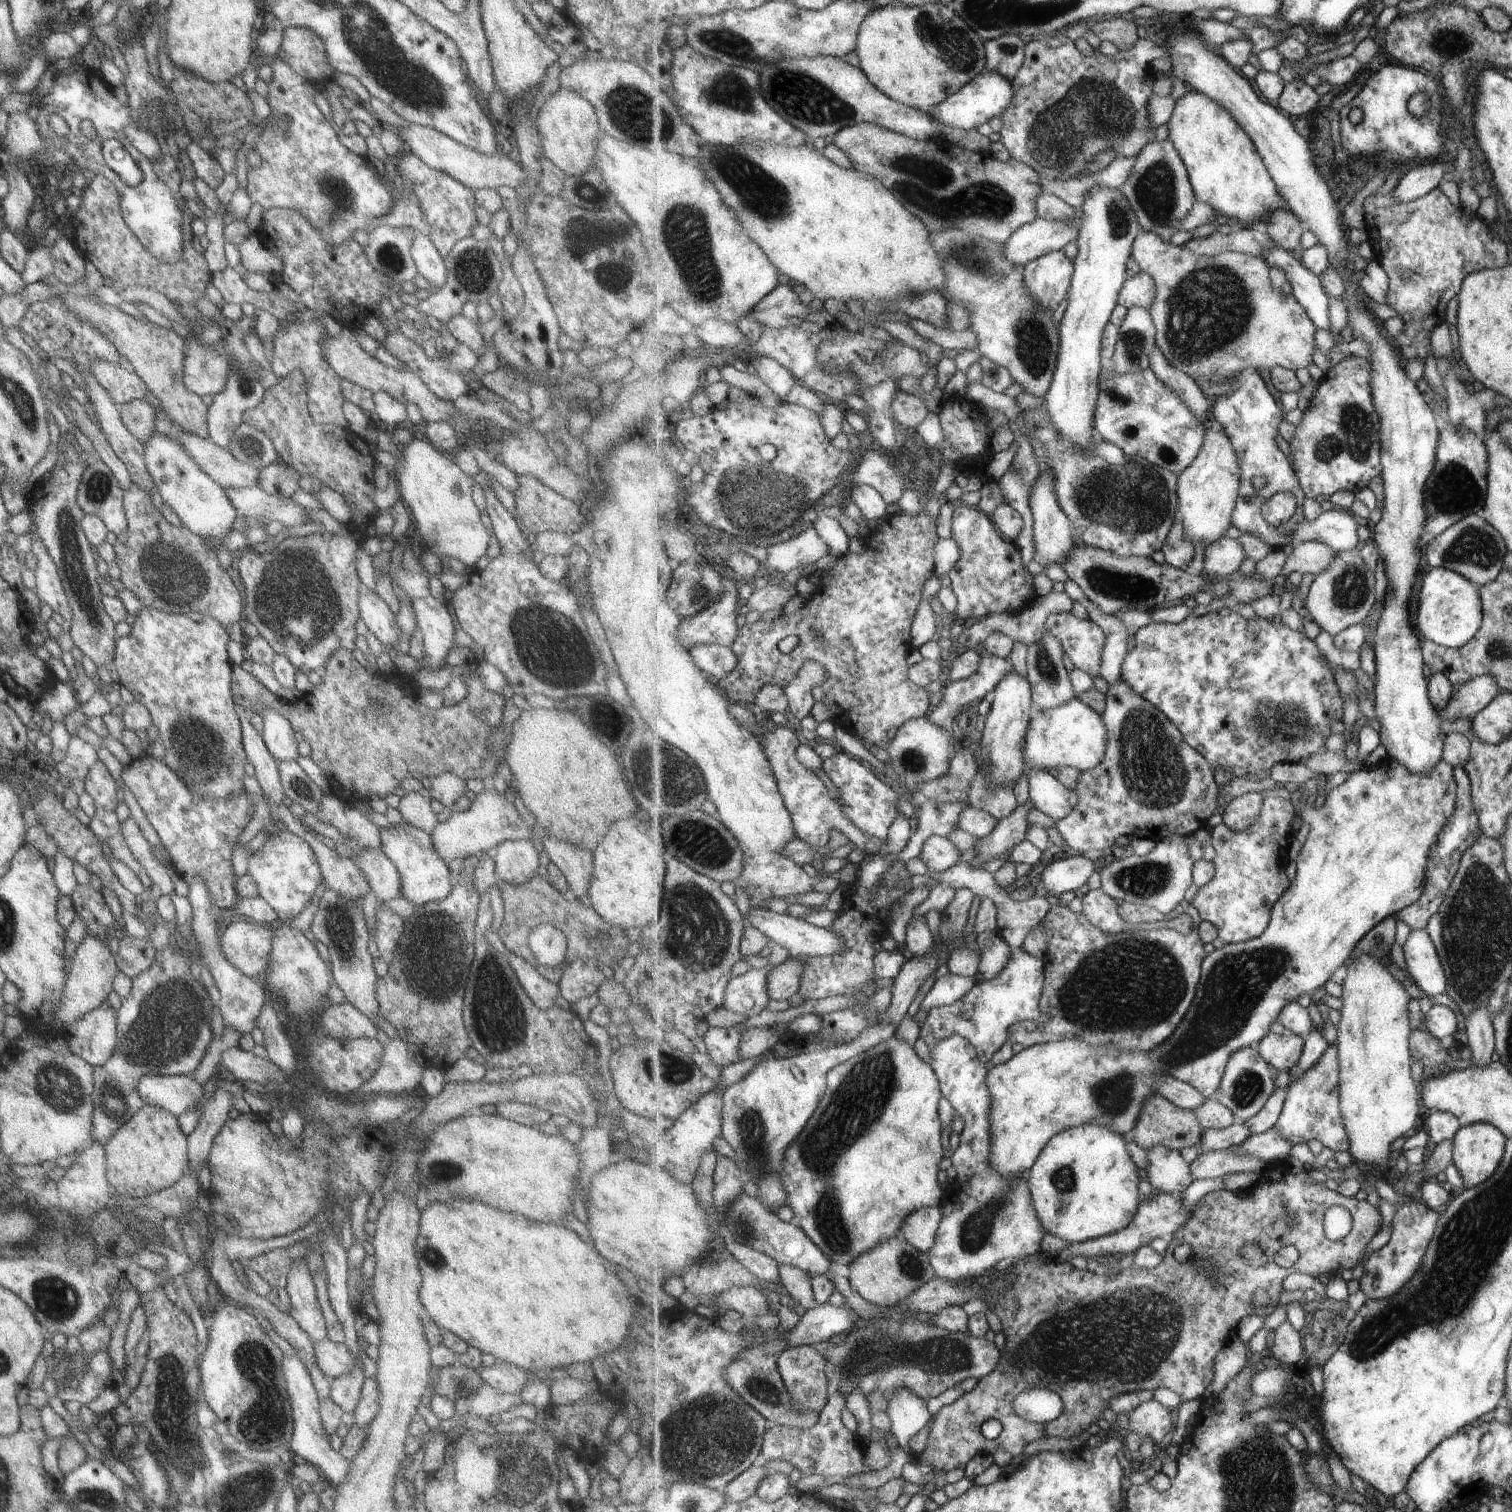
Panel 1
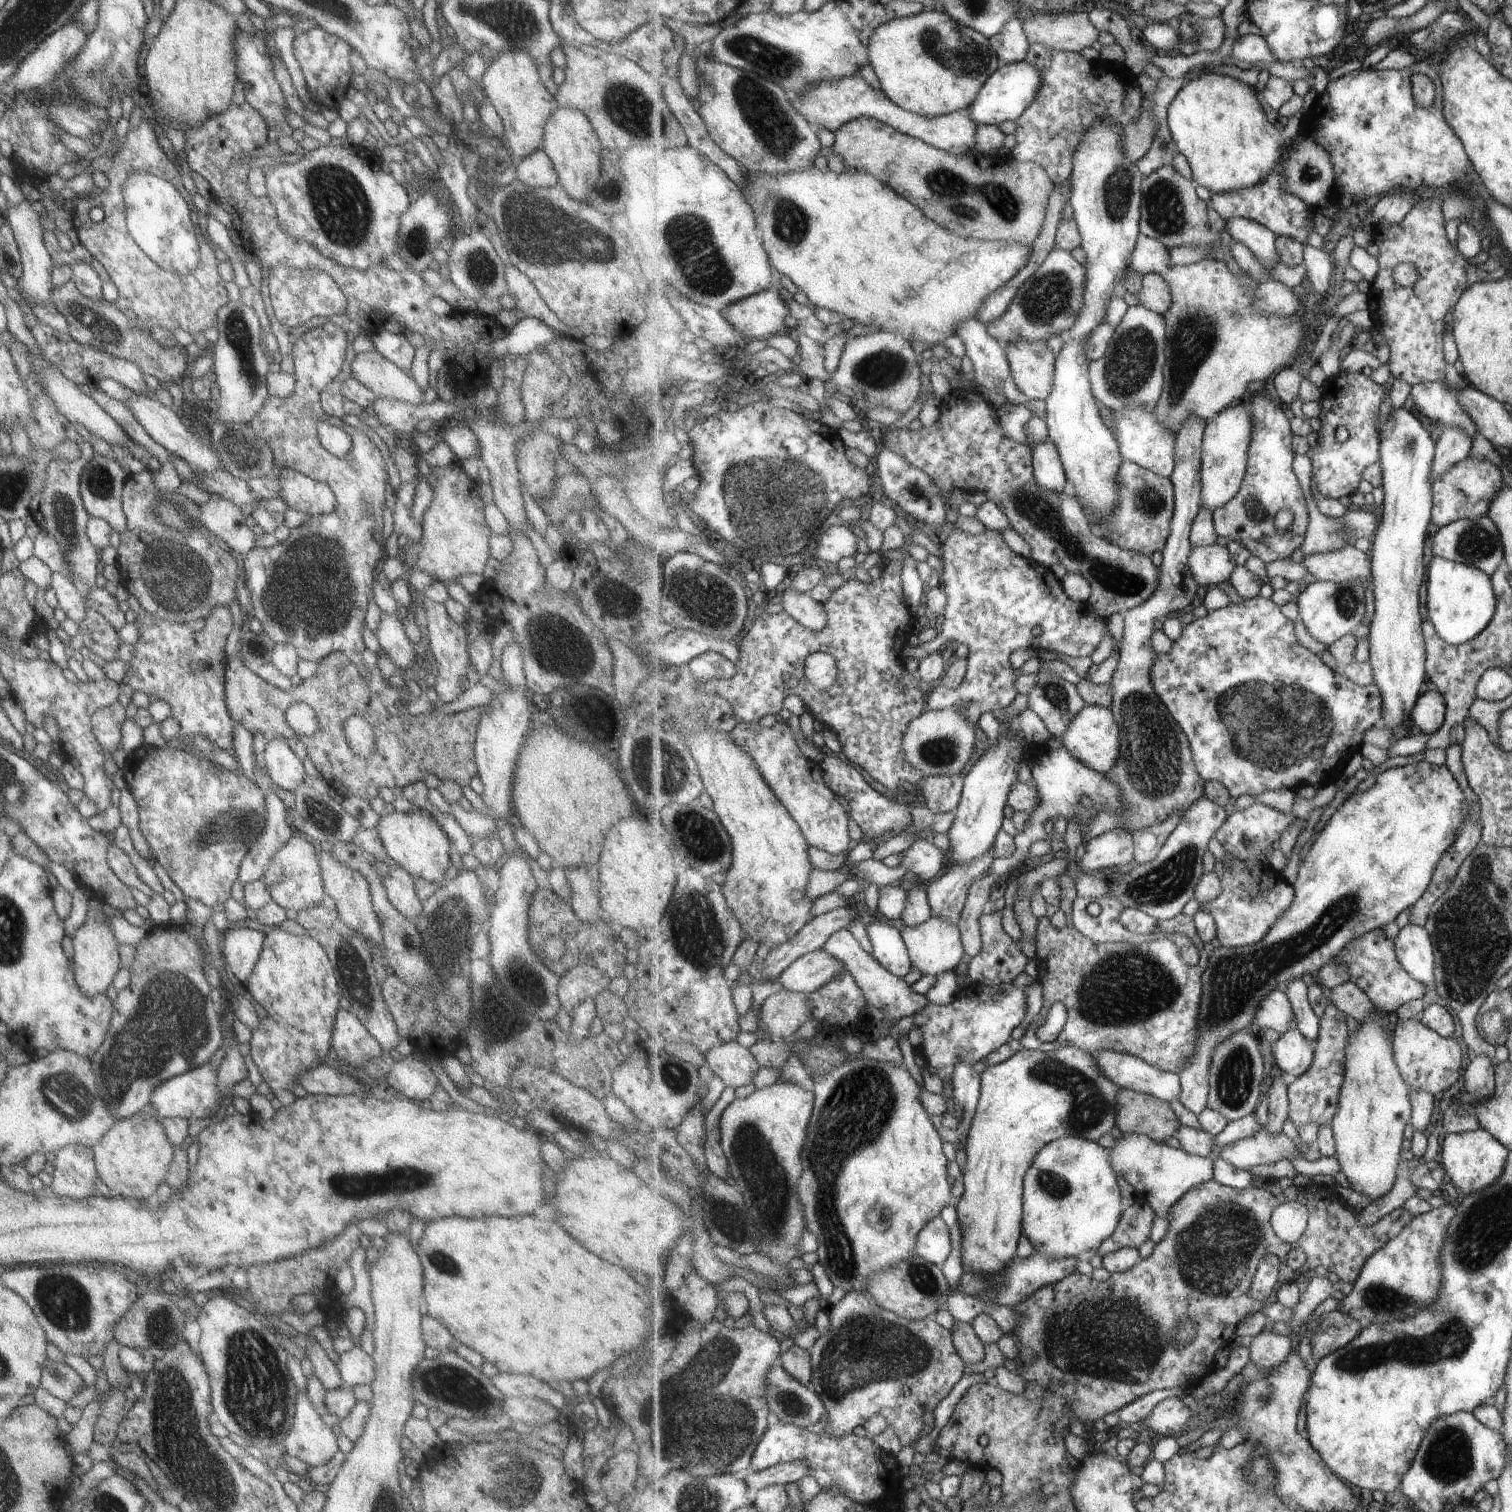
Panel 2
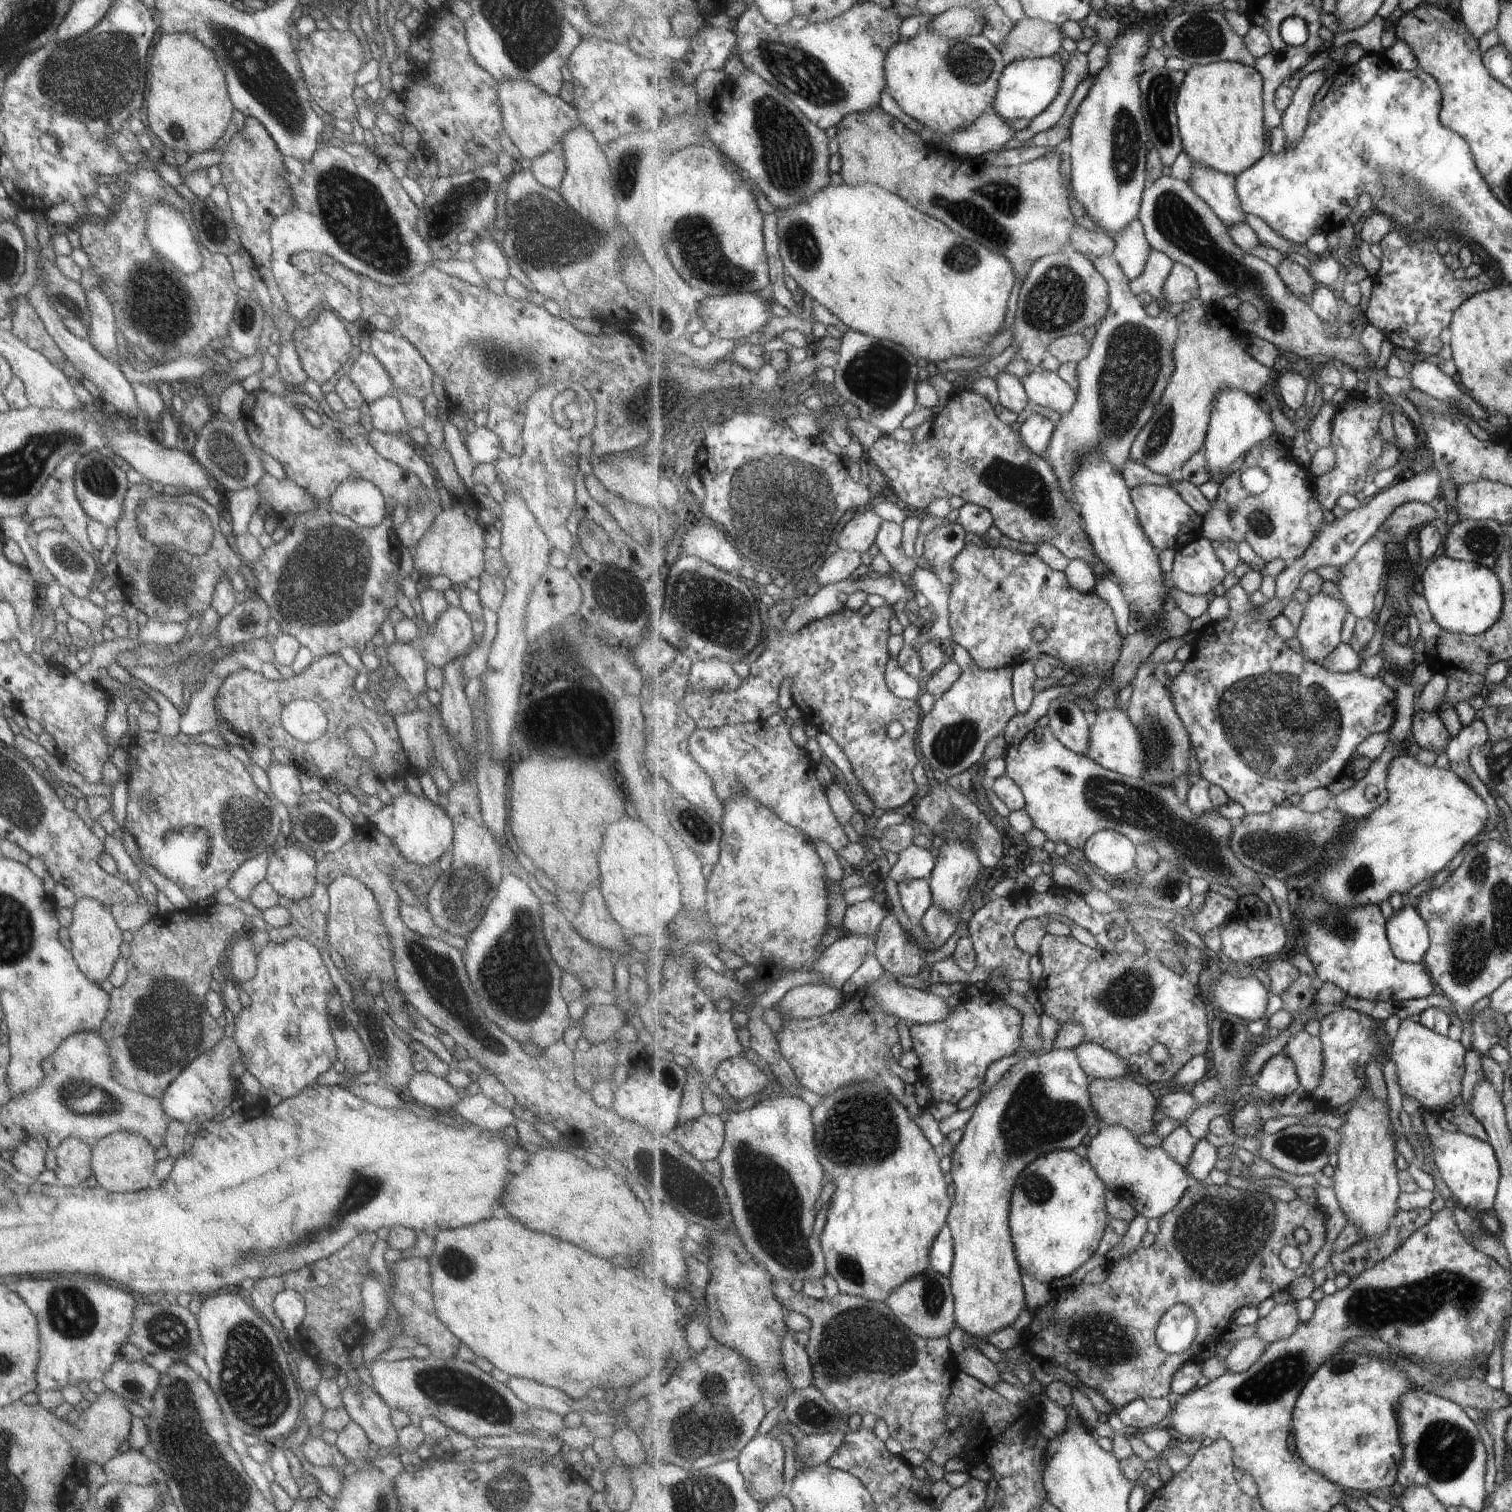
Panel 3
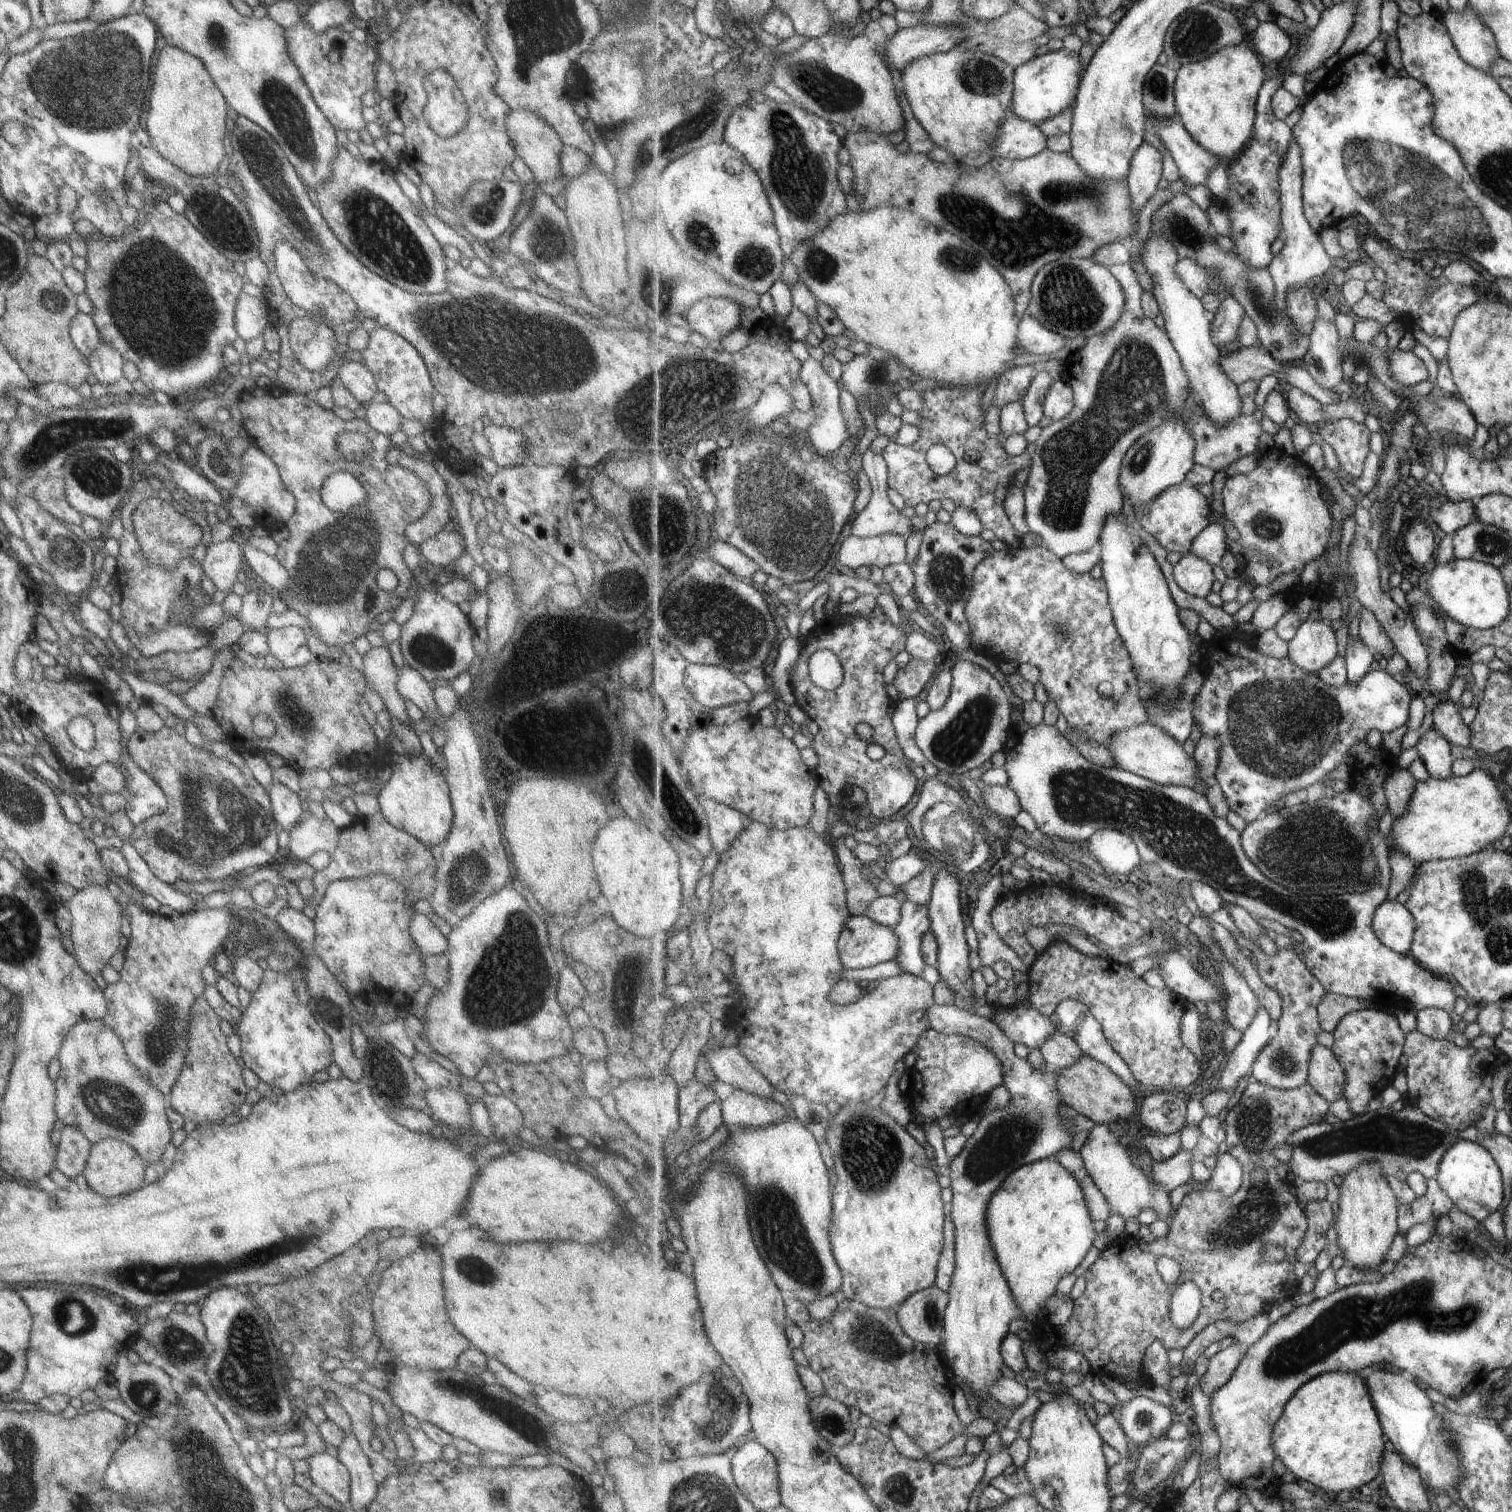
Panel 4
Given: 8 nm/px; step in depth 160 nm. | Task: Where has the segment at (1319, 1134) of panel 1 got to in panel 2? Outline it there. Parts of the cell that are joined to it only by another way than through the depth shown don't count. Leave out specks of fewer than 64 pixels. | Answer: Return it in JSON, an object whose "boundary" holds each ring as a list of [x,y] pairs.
{"boundary":[[[1329,1002],[1325,1014],[1321,1015],[1321,1032],[1316,1040],[1316,1056],[1305,1074],[1291,1079],[1288,1088],[1290,1098],[1289,1118],[1299,1128],[1308,1122],[1316,1122],[1320,1128],[1331,1125],[1336,1111],[1340,1109],[1340,1092],[1344,1085],[1345,1061],[1350,1039],[1347,1028],[1347,1013]]]}

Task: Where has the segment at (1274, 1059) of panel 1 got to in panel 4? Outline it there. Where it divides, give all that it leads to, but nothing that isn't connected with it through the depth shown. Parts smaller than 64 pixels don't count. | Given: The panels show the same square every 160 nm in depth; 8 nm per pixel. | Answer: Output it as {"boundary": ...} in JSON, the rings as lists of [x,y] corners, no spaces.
{"boundary":[[[1317,1043],[1312,1050],[1308,1084],[1325,1100],[1335,1102],[1346,1098],[1346,1070],[1333,1049]]]}

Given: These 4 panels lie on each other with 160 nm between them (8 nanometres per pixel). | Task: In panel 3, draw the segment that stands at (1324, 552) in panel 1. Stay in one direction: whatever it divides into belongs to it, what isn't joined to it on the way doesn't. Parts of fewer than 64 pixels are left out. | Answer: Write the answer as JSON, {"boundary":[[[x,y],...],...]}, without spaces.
{"boundary":[[[1373,535],[1353,557],[1351,562],[1341,567],[1342,578],[1337,584],[1343,595],[1350,612],[1358,619],[1371,619],[1377,621],[1379,612],[1380,596],[1382,592],[1383,574],[1388,564],[1388,554],[1385,552],[1385,542],[1378,540]]]}

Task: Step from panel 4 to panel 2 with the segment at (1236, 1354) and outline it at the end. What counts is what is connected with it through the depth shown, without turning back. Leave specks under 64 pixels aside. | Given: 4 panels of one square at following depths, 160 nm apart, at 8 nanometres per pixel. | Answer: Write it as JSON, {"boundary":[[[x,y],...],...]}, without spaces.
{"boundary":[[[1263,1331],[1252,1340],[1249,1346],[1249,1359],[1258,1369],[1274,1368],[1286,1361],[1293,1349],[1297,1348],[1289,1335]]]}

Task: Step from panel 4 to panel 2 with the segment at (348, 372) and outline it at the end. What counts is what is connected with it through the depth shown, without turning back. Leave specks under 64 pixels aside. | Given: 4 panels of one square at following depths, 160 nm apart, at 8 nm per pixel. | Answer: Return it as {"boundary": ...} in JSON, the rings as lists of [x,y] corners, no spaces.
{"boundary":[[[373,349],[359,352],[350,363],[350,374],[371,391],[374,398],[389,397],[412,405],[422,403],[422,391],[411,376]]]}

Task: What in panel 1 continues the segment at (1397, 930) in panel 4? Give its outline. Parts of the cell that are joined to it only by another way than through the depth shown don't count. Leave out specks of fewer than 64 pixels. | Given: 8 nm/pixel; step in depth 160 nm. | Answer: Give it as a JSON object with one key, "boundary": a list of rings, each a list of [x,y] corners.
{"boundary":[[[1412,929],[1402,946],[1406,970],[1429,995],[1445,995],[1447,977],[1437,947],[1427,929]]]}

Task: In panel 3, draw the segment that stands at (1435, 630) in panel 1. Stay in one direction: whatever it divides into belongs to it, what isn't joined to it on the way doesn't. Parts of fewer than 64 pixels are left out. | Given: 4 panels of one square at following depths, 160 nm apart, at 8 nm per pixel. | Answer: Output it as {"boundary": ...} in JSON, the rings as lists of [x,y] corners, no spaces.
{"boundary":[[[1439,554],[1424,570],[1423,596],[1428,600],[1436,621],[1449,632],[1480,635],[1500,620],[1504,609],[1504,587],[1492,568],[1452,559]]]}

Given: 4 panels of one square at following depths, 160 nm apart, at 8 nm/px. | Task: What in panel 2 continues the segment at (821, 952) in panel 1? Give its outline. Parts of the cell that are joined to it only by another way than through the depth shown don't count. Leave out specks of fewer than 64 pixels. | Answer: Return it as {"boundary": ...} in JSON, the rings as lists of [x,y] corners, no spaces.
{"boundary":[[[841,929],[835,932],[825,943],[823,950],[827,951],[837,960],[845,963],[846,970],[856,978],[857,984],[866,996],[868,1004],[879,1008],[884,1013],[884,1018],[876,1027],[885,1028],[887,1022],[901,1020],[905,1016],[914,1016],[928,1004],[928,996],[913,992],[911,985],[907,984],[900,976],[889,972],[872,954],[867,954],[853,932]]]}

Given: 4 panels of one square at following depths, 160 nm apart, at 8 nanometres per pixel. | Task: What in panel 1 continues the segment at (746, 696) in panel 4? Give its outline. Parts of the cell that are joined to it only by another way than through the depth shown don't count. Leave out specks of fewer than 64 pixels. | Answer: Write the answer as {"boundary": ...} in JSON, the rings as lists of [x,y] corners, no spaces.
{"boundary":[[[695,645],[688,649],[707,674],[719,680],[729,676],[737,668],[737,655],[725,645]]]}

